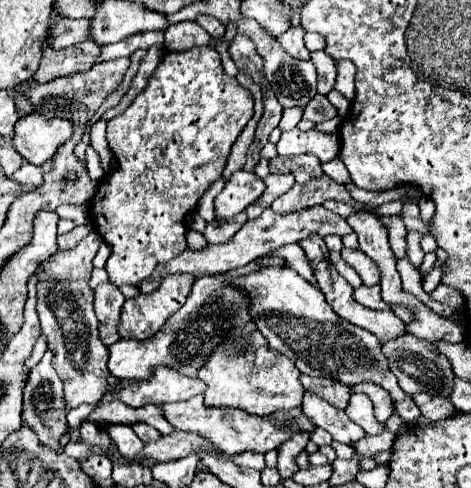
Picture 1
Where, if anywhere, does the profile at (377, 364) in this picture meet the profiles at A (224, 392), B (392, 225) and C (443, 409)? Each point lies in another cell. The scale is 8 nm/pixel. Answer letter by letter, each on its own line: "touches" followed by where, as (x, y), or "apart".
A: touches (275, 349)
B: apart
C: touches (417, 406)

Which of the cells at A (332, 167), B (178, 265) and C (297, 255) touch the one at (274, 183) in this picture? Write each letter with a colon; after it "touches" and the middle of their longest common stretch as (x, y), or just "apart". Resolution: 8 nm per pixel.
A: apart
B: touches (260, 214)
C: apart

